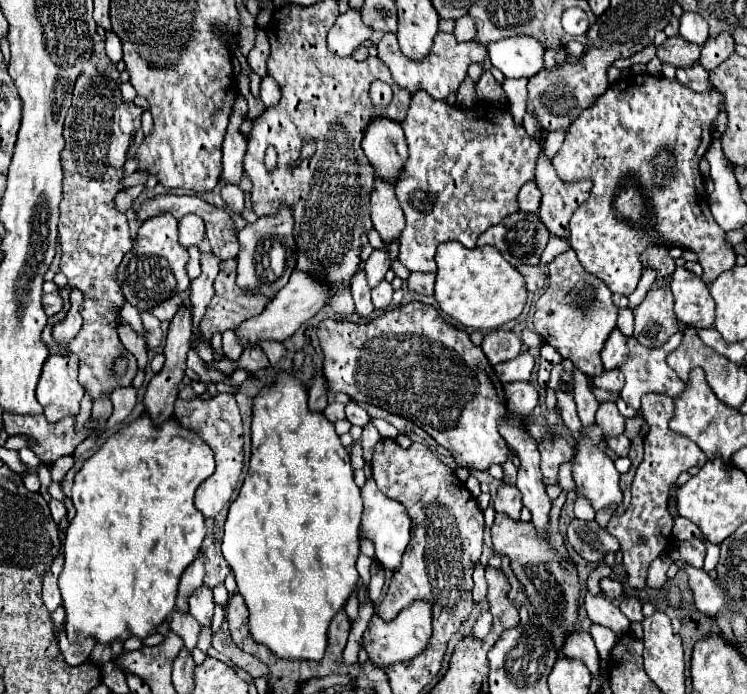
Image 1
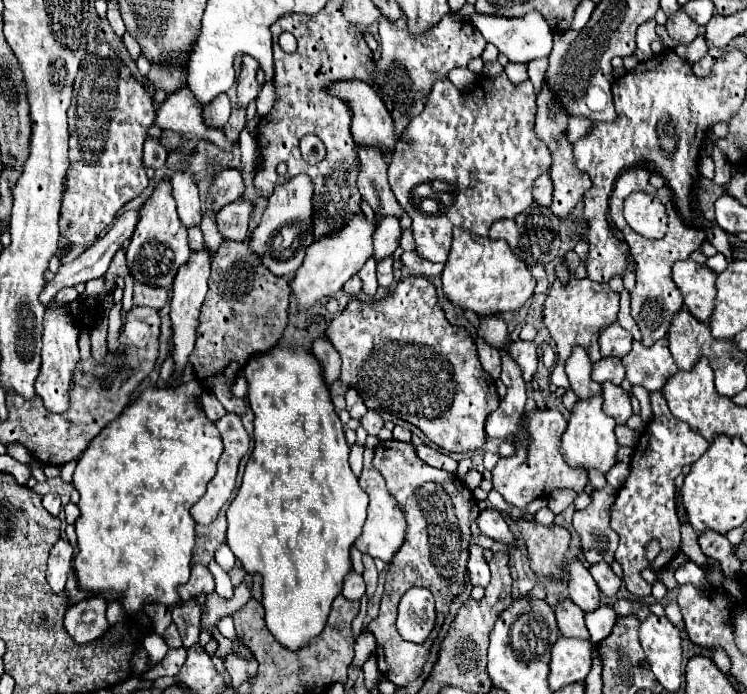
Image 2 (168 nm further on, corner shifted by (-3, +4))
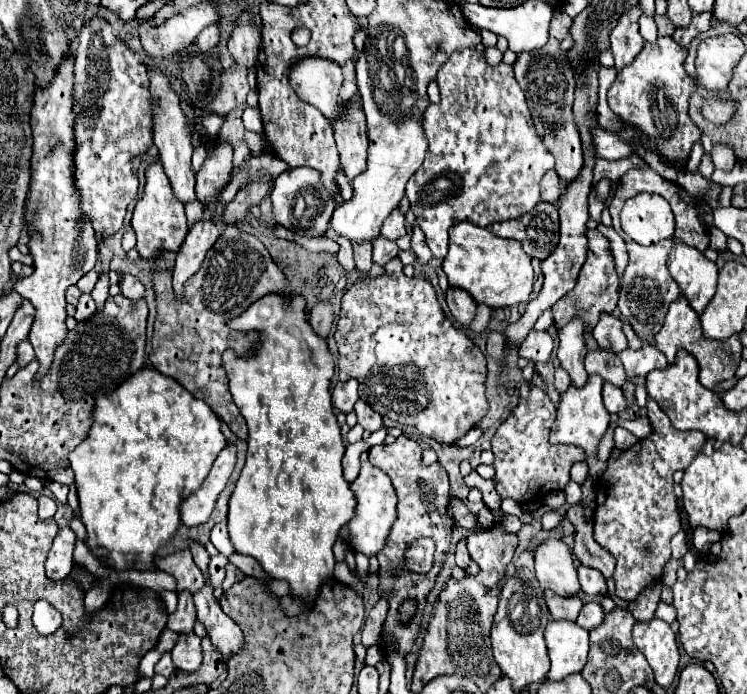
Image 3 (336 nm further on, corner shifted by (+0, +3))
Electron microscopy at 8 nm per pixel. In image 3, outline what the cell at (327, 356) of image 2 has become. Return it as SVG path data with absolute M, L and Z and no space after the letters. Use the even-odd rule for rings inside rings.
M319 301L311 311L309 311L309 321L313 325L313 329L319 335L329 335L331 327L333 327L333 305L329 301Z

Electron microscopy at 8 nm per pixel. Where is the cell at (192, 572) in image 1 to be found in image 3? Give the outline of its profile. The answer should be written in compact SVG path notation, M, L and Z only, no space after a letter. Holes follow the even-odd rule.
M179 591L177 593L179 603L177 603L177 611L169 615L167 621L167 629L175 631L175 633L191 633L193 625L195 625L195 605L193 605L193 595L189 591Z

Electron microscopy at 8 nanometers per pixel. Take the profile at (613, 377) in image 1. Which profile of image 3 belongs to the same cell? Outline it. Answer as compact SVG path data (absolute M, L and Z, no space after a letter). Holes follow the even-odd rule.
M589 351L585 357L585 369L589 373L601 375L605 381L617 387L621 387L627 381L623 363L619 363L619 357L611 351Z

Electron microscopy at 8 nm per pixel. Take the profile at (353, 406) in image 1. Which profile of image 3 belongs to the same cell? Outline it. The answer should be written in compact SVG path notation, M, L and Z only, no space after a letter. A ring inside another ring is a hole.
M349 379L345 383L339 381L335 385L335 389L333 389L333 405L337 409L341 409L343 413L353 411L353 405L355 405L357 399L359 399L359 395L357 395L357 383L355 383L355 379Z

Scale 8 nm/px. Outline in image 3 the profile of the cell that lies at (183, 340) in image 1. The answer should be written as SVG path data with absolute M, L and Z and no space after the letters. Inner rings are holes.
M211 219L199 221L189 227L189 233L183 241L183 247L177 253L175 269L173 269L173 289L175 295L183 295L183 283L201 267L207 251L219 237L219 229Z

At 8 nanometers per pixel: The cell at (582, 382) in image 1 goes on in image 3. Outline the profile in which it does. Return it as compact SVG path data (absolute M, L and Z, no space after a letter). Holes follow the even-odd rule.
M573 319L565 327L561 327L557 335L559 335L559 349L557 349L559 363L571 375L571 381L577 387L583 387L589 377L583 367L583 357L587 351L585 339L583 339L583 321Z

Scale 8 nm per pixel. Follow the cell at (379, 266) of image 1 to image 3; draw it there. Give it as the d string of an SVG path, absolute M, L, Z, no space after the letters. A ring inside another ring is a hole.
M399 207L395 211L391 211L391 215L383 221L381 233L383 233L383 237L387 237L391 241L395 241L397 237L403 237L407 233L407 229L405 229L405 215L401 213Z

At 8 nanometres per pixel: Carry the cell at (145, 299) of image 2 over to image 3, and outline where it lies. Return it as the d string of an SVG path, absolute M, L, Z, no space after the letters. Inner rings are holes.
M123 273L121 281L119 281L119 289L121 289L121 293L125 297L129 297L133 301L135 299L143 299L143 293L145 293L145 287L141 285L141 281L137 277L129 275L129 273Z

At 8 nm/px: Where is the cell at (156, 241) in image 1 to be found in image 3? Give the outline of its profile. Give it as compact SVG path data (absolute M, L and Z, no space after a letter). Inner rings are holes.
M155 161L153 165L147 167L145 171L145 189L143 189L143 197L137 201L135 205L135 213L133 213L133 229L137 233L137 251L143 259L153 259L157 255L161 255L163 251L179 251L189 225L185 219L185 205L179 203L179 199L175 199L173 191L171 191L171 183L163 171L163 163Z

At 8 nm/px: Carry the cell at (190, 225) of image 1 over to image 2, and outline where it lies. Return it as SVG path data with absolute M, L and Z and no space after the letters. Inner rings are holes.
M178 170L172 176L172 194L178 204L178 216L182 226L200 226L202 212L200 212L200 200L198 200L198 188L192 180L192 174L188 170Z

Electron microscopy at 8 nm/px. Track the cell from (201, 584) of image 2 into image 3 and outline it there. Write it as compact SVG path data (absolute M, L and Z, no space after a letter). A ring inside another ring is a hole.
M187 549L185 551L175 551L173 555L167 555L165 559L157 557L155 559L155 569L171 573L177 581L177 591L187 589L191 593L197 593L205 585L203 573L195 565L195 561L193 561L193 557Z

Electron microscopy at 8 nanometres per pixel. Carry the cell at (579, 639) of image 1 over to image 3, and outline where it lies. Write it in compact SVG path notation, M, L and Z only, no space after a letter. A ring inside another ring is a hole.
M545 591L545 601L553 619L571 619L575 621L583 603L579 597L559 597L553 591Z

